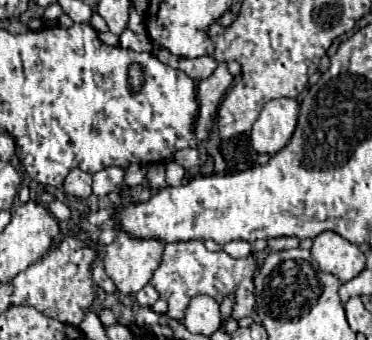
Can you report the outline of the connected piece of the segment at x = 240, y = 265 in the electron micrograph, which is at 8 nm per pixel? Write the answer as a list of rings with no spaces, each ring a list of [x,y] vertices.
[[[178,241],[178,243],[166,243],[164,247],[164,257],[160,267],[154,271],[154,277],[150,285],[160,293],[160,297],[168,299],[168,317],[182,321],[184,309],[190,301],[190,297],[206,293],[222,301],[222,297],[228,291],[236,293],[236,305],[232,311],[234,319],[246,317],[254,309],[254,283],[252,283],[252,273],[258,267],[258,261],[254,255],[246,259],[232,259],[224,251],[210,253],[202,241]]]

